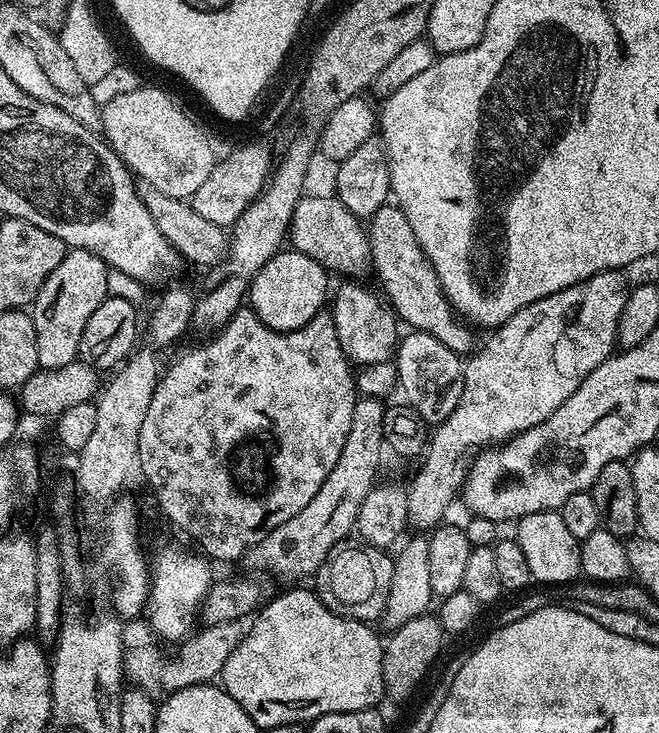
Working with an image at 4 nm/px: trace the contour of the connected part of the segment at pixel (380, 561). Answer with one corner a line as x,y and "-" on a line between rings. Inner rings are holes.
349,538
322,562
314,577
314,591
330,611
339,616
365,622
379,621
390,598
390,582
394,578
394,559
385,549

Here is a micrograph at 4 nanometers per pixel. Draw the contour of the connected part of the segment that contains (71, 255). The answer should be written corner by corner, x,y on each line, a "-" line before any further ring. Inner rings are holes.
68,248
50,278
42,282
42,290
38,290
36,299
30,305
41,368
58,368
78,359
86,322
109,295
108,271
109,267
104,260
90,254
90,250

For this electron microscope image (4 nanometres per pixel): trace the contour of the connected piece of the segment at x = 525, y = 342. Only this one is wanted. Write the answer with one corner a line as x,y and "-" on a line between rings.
623,271
599,272
594,274
589,280
578,282
574,286
570,286
566,290
558,290
558,294
550,294
546,298
542,298
538,302
534,302
530,306
526,306
522,310
518,310
518,314
511,316
506,323
501,324
499,328
491,333
492,336
485,342
484,346
479,348
467,357
464,365
464,385
462,386
462,398
458,398
458,406
454,410
454,414
450,414
450,418
446,418
446,422
435,425
431,429
430,439
427,441
426,451
423,453
422,459
419,461
420,469
416,472
416,477
412,481
407,481
408,490
408,523
416,530
431,530
445,519
444,511
452,504
452,499
461,495
464,487
464,478
468,475
469,465
460,461
460,455
463,452
469,454
475,453
477,450
491,448
497,444
503,444
509,440
511,436
516,436
519,432
530,430
534,426
538,426
538,422
546,422
546,418
550,418
550,414
554,414
554,410
558,410
558,406
562,406
562,402
566,402
566,398
570,398
570,394
574,394
574,390
578,390
578,386
582,386
582,382
586,378
586,374
590,374
590,370
594,370
601,362
613,355
614,349
617,347
616,331
618,330
619,319
622,318
623,307
626,306
628,294
630,291
630,283
624,277

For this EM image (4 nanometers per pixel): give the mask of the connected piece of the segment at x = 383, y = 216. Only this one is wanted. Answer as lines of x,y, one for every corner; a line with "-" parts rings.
389,202
383,204
371,216
370,221
367,223
366,231
368,234
368,245
372,251
370,257
371,271
373,273
376,271
376,276
380,279
381,284
379,284
379,287
382,289
383,295
397,317
403,323
405,320
409,324
407,326
409,329
425,332
426,334
434,334
434,338
438,338
438,342
442,342
442,346
446,346
458,354
471,353
474,348
474,345
472,346
473,329
463,319
458,318
457,313
452,307
452,303
446,298
444,288
440,285
438,274
434,270
434,266
426,258
426,254
422,250
418,238
414,236
414,229
410,226
410,222
406,218
404,211
395,203

